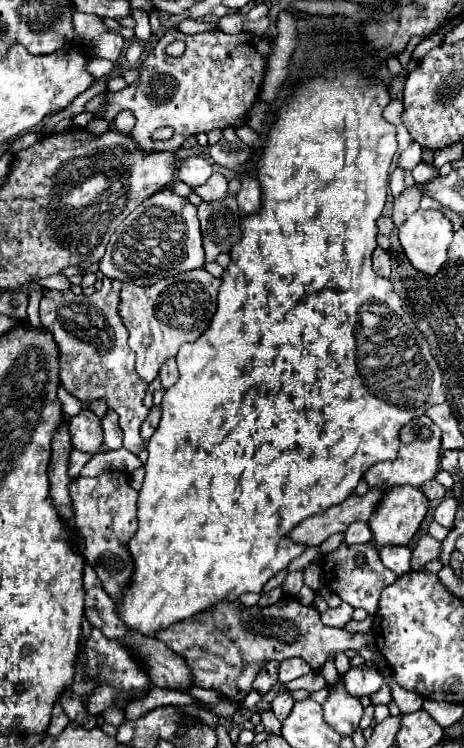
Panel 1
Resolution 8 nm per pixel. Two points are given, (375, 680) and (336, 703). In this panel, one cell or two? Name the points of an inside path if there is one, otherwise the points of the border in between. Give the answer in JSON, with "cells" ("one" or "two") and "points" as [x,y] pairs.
{"cells":"two","points":[[341,681],[342,687],[345,687],[345,690],[351,696],[356,696],[360,699]]}

